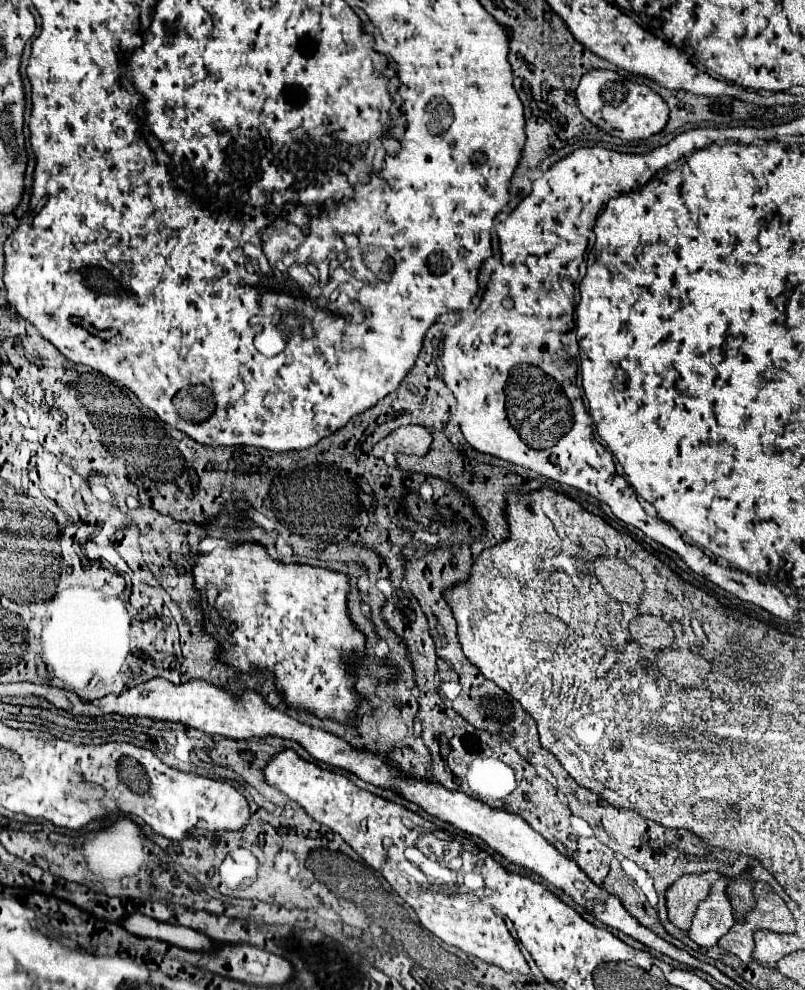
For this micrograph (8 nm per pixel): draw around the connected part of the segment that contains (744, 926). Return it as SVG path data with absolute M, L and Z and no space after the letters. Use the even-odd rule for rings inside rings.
M735 923L729 933L725 933L719 939L719 947L737 955L741 961L749 963L751 961L751 951L753 951L753 937L751 937L751 923Z

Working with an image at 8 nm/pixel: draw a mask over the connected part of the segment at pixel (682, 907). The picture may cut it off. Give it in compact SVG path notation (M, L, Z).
M681 877L667 889L667 917L669 921L681 929L689 931L691 917L695 911L695 905L703 901L707 891L701 891L701 881L681 881Z

